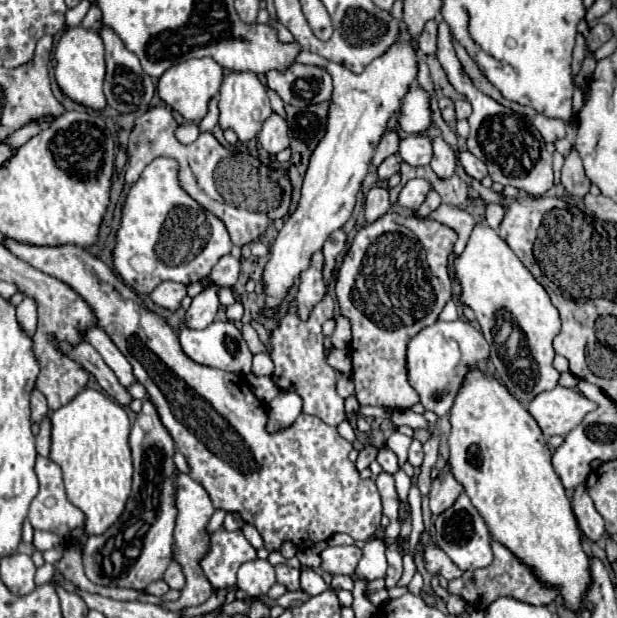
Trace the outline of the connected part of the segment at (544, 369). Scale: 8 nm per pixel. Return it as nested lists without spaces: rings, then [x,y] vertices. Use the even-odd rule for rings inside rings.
[[[477,222],[465,250],[453,260],[453,268],[461,284],[461,302],[477,314],[477,322],[483,330],[483,336],[491,346],[491,360],[507,390],[521,404],[529,404],[539,392],[555,388],[559,372],[551,364],[555,356],[551,340],[561,330],[559,312],[549,302],[545,288],[521,264],[521,260],[507,246],[507,242],[501,240],[499,234],[493,228],[489,228],[485,222]],[[499,308],[511,314],[519,332],[523,334],[525,346],[517,346],[515,354],[501,354],[495,344],[493,326],[495,326],[495,312]]]

